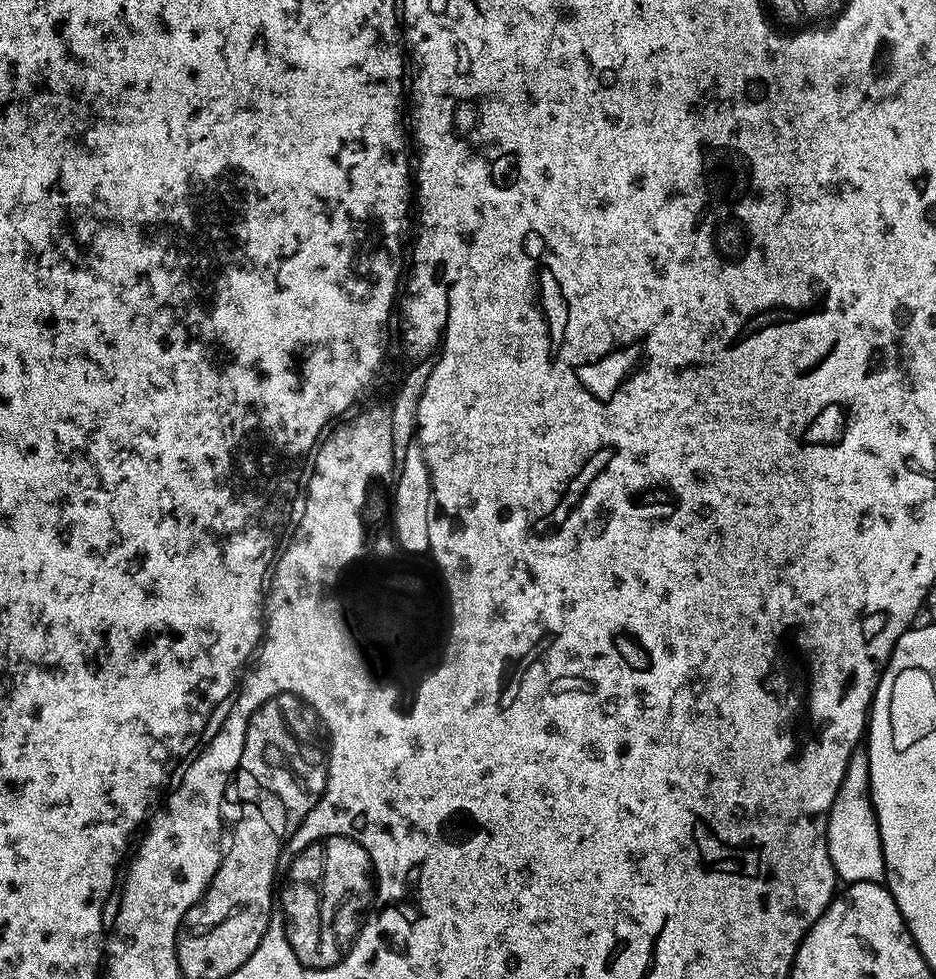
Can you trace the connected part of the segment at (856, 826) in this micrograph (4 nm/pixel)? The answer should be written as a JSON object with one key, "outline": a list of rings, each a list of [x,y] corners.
{"outline":[[[857,750],[852,753],[850,762],[846,766],[846,774],[842,778],[842,786],[830,806],[827,817],[830,862],[834,866],[837,877],[845,885],[858,882],[881,883],[884,879],[884,855],[870,794],[867,751]]]}

